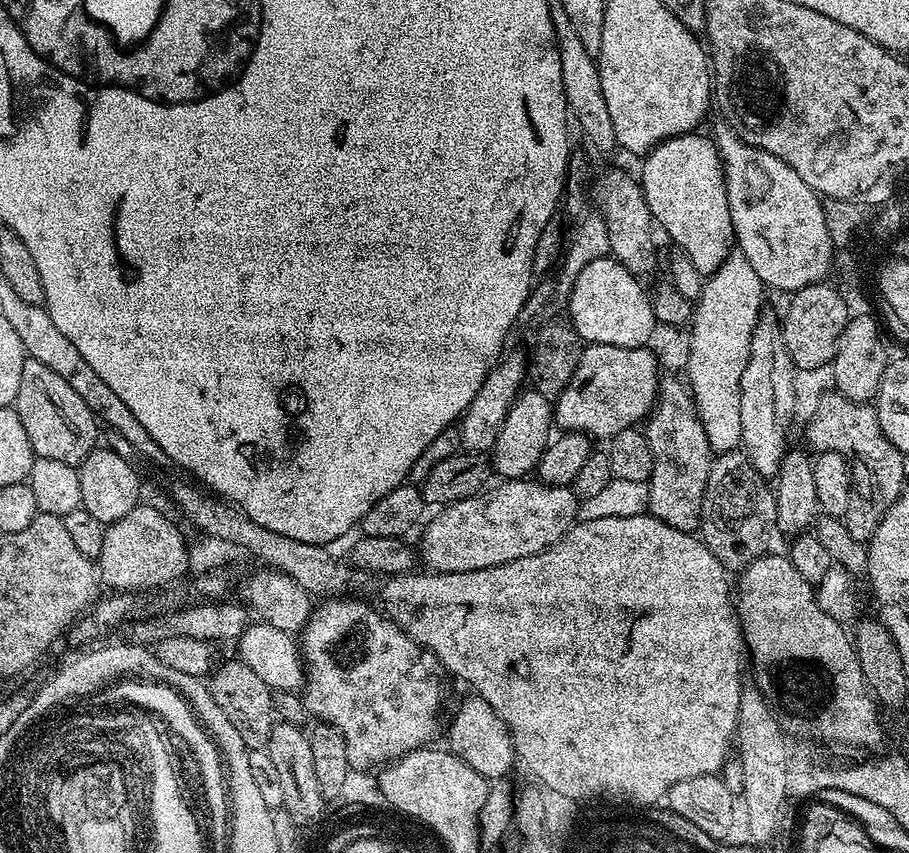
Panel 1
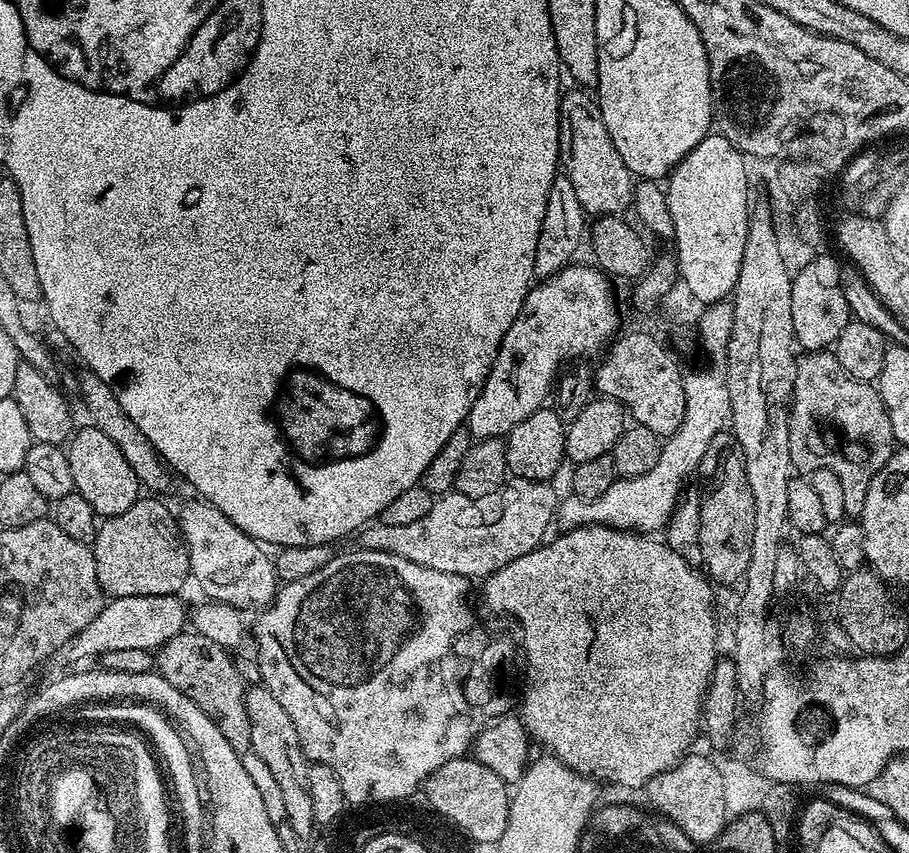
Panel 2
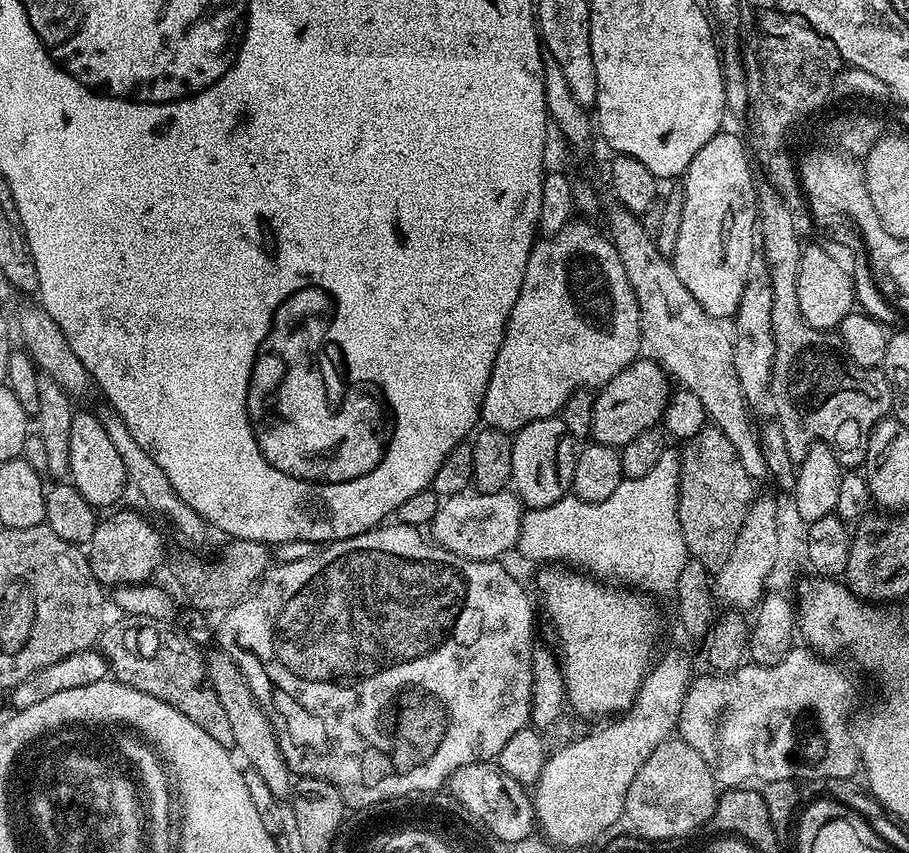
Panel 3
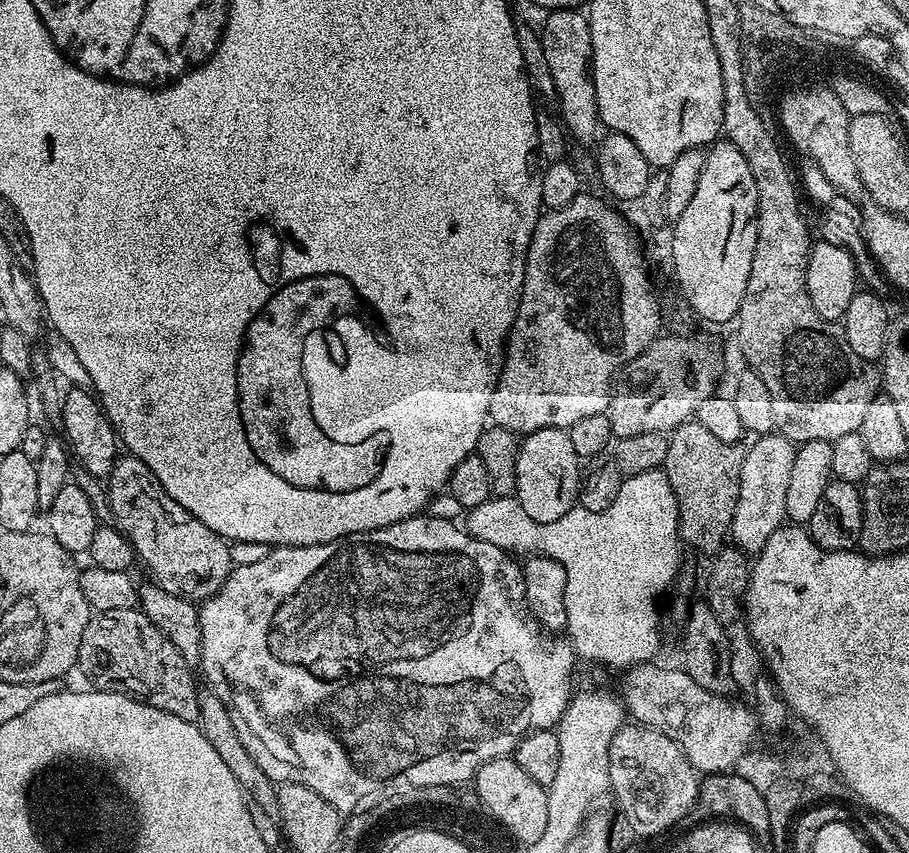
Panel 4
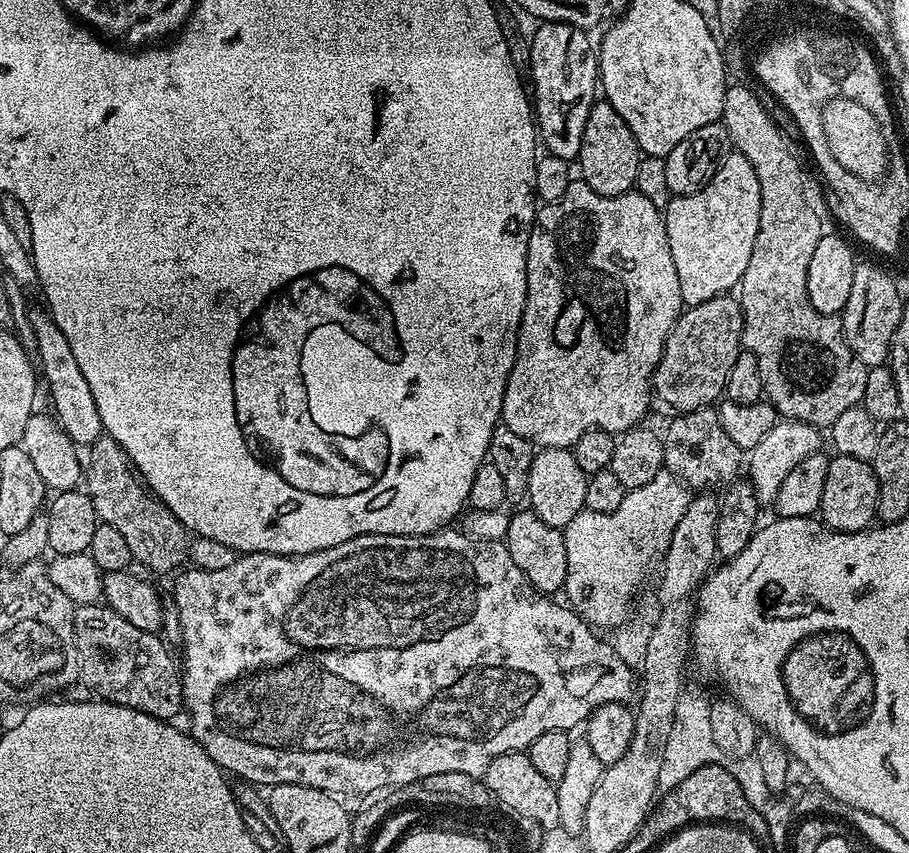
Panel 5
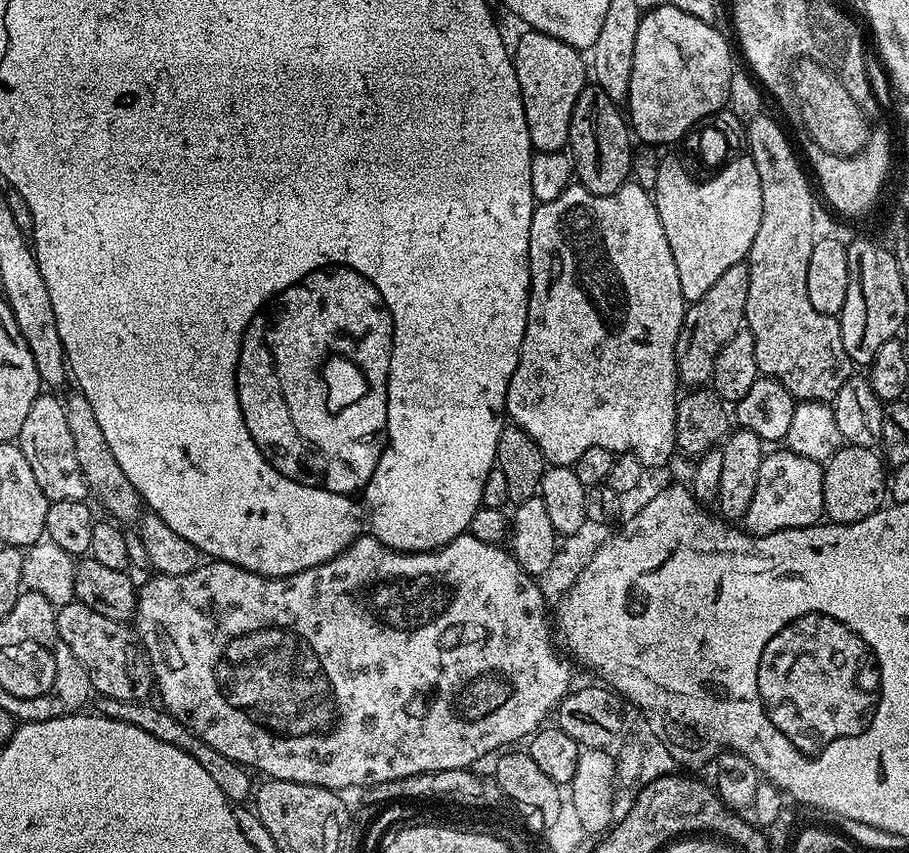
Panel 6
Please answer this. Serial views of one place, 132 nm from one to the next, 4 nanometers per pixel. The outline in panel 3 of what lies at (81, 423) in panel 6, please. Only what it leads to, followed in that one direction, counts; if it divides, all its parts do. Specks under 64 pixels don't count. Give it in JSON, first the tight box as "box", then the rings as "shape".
{"box":[180,540,270,614],"shape":[[[232,540],[220,552],[217,560],[199,560],[192,556],[180,568],[180,584],[184,587],[184,596],[200,612],[216,612],[223,614],[238,602],[242,602],[244,597],[260,583],[260,579],[270,567],[270,548],[267,544],[259,544],[253,540]]]}

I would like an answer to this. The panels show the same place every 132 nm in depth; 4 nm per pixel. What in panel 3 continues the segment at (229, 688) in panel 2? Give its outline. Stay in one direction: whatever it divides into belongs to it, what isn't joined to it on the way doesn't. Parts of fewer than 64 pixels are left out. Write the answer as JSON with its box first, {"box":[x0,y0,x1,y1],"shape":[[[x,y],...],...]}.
{"box":[98,615,235,750],"shape":[[[127,615],[118,619],[120,620],[114,621],[113,624],[111,621],[105,627],[104,631],[100,633],[98,641],[99,651],[103,652],[108,659],[111,675],[120,683],[130,686],[134,690],[142,690],[142,694],[150,694],[150,698],[158,698],[162,702],[174,706],[174,710],[178,710],[178,714],[186,714],[186,718],[190,718],[190,722],[194,722],[194,726],[206,730],[206,734],[210,734],[210,738],[214,738],[214,742],[218,742],[218,746],[229,750],[235,749],[233,729],[225,708],[218,700],[218,694],[212,689],[208,680],[206,656],[203,651],[200,653],[199,646],[186,633],[179,632],[176,628],[168,629],[169,625],[162,620]]]}

